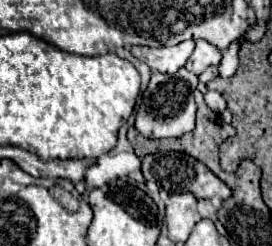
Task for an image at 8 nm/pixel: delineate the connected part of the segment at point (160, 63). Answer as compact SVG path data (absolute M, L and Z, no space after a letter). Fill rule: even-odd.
M182 41L178 45L162 46L158 49L147 46L134 46L132 47L132 55L136 59L144 61L152 71L174 75L180 67L186 65L192 49L194 49L194 41Z

